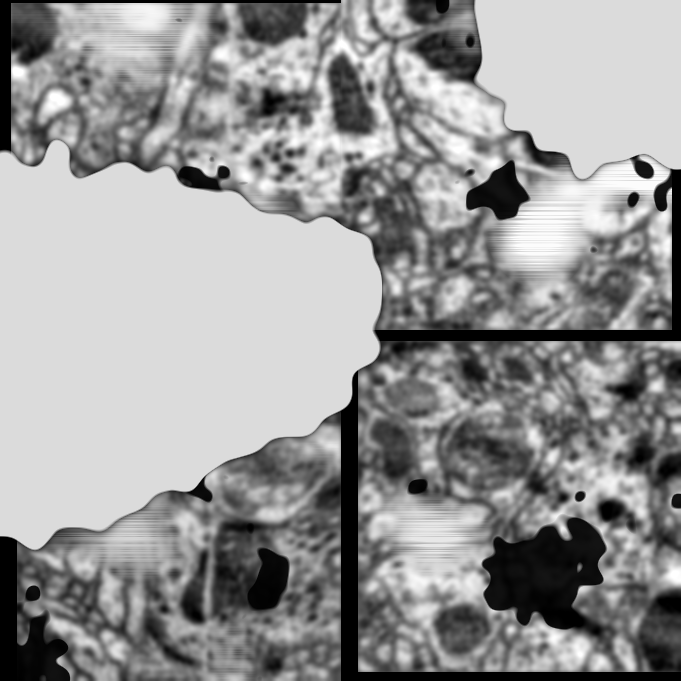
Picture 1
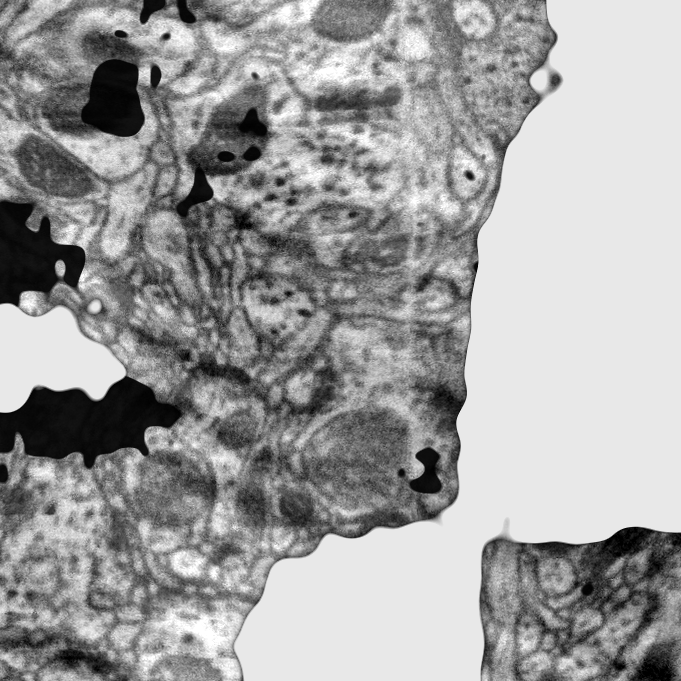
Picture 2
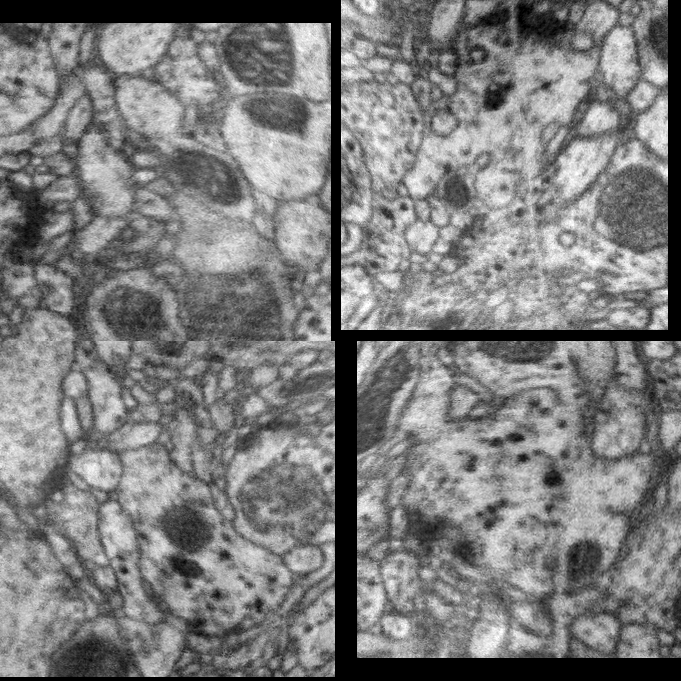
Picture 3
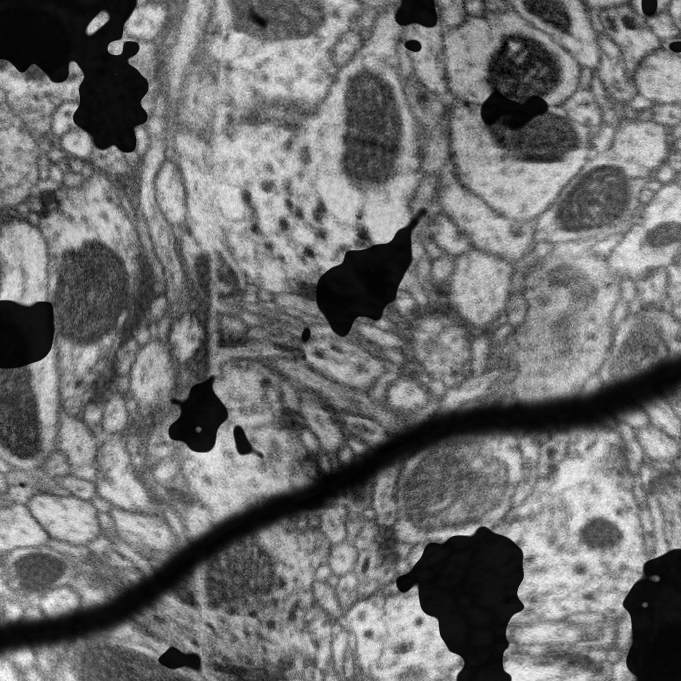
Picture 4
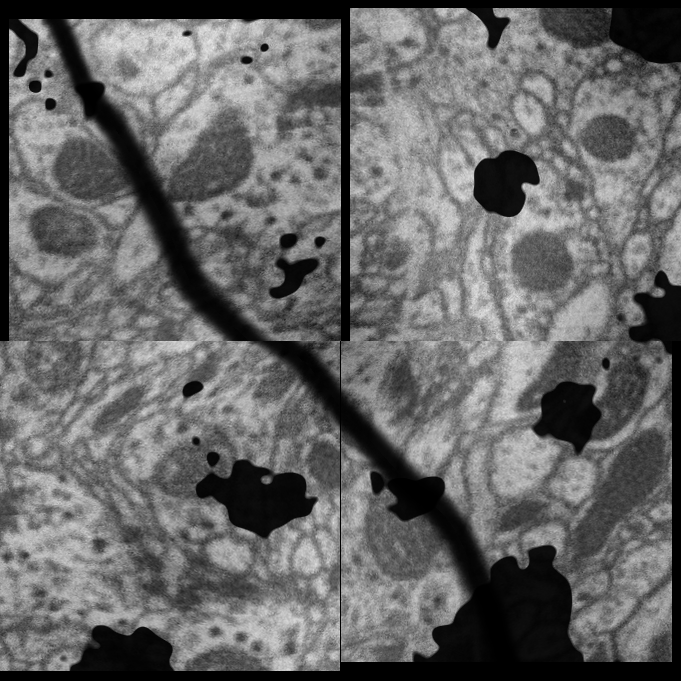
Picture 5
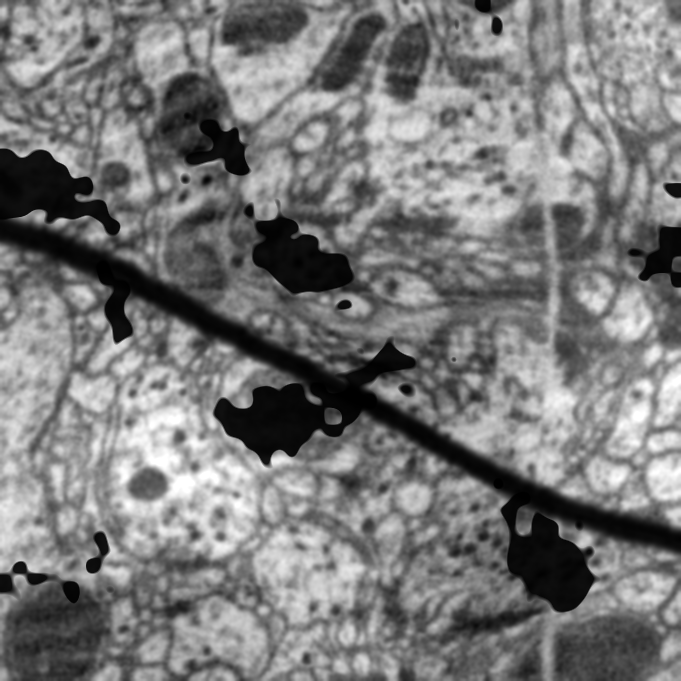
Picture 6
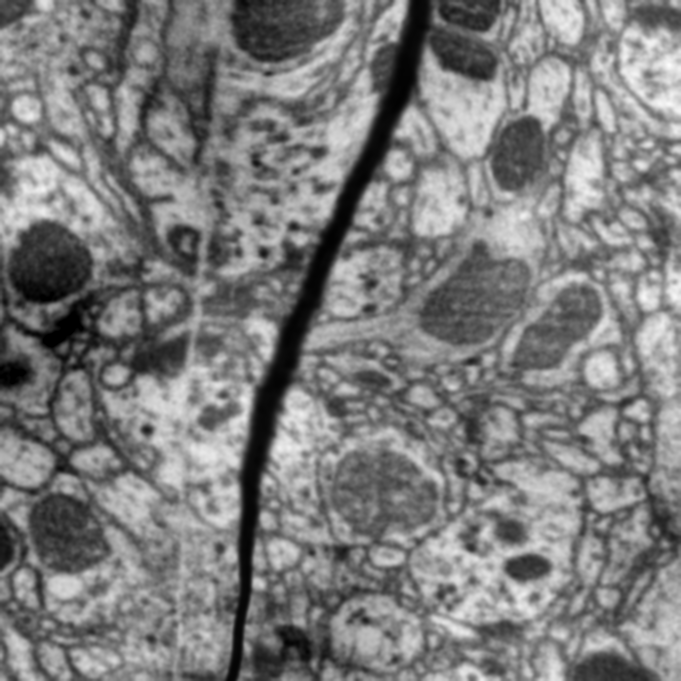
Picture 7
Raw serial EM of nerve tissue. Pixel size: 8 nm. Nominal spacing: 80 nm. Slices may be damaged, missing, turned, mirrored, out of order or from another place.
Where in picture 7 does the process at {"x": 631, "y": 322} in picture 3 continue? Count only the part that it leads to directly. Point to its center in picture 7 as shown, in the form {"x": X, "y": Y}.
{"x": 92, "y": 662}

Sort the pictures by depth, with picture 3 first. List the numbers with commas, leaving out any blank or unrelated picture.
3, 7, 6, 4, 1, 2, 5

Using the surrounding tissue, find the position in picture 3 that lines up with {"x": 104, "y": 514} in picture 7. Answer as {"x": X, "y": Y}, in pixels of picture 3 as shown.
{"x": 596, "y": 189}

